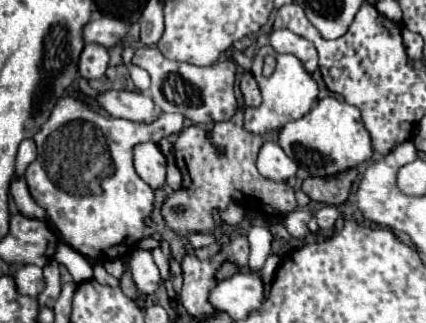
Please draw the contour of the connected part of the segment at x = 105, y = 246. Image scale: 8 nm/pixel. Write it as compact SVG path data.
M59 98L49 114L49 120L35 134L37 158L27 166L25 180L33 200L47 212L51 222L55 222L61 238L71 248L75 248L89 260L113 260L127 256L137 246L143 236L143 218L149 216L153 208L153 190L139 178L135 168L131 168L131 150L139 142L159 142L171 134L181 132L183 120L185 118L181 114L159 112L159 118L153 122L129 122L103 116L77 98Z

